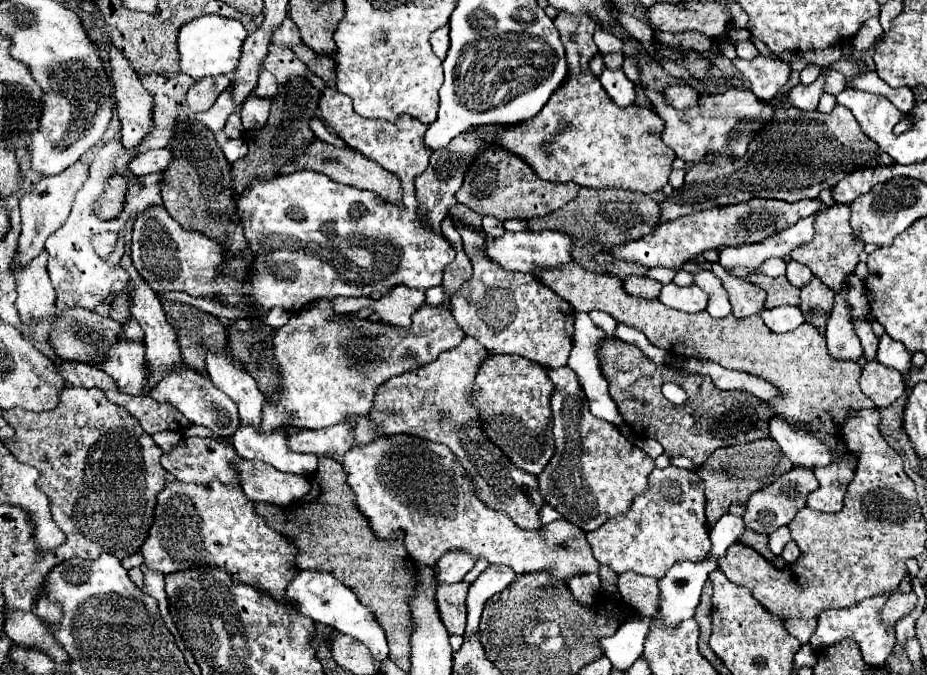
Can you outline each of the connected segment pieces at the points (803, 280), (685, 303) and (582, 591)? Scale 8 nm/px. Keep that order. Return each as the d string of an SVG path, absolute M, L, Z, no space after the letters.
M791 259L787 263L786 277L794 284L794 286L796 286L796 288L802 288L802 286L806 286L806 284L810 282L812 272L808 270L807 266Z
M670 282L662 288L658 300L662 304L682 310L682 312L700 312L708 306L708 294L702 288L698 288L696 284L692 284L688 288L680 288L674 282Z
M578 574L578 576L570 578L568 586L570 586L570 590L572 590L572 594L576 596L578 602L592 604L594 594L600 588L600 578L596 574Z

